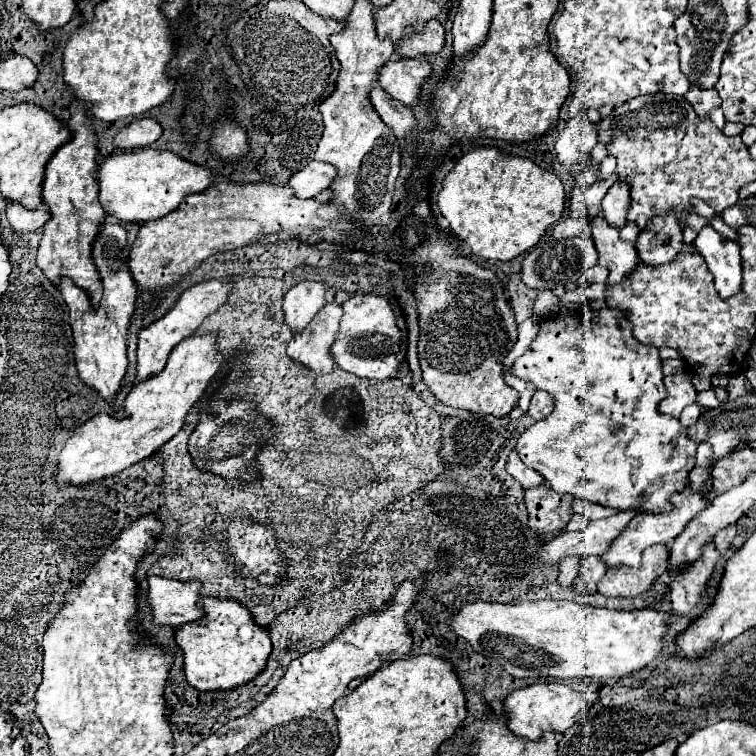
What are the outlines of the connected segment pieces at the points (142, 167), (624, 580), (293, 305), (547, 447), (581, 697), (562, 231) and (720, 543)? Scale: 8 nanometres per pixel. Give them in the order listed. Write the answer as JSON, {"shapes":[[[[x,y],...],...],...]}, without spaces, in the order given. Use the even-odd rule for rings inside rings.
{"shapes":[[[[138,149],[130,153],[118,153],[108,157],[98,167],[100,203],[104,205],[108,215],[118,217],[120,221],[146,223],[174,211],[186,195],[204,193],[204,189],[212,187],[216,177],[218,173],[214,169],[192,163],[172,151]]],[[[652,545],[642,555],[640,567],[622,567],[608,571],[598,583],[598,591],[608,599],[626,599],[644,593],[668,569],[668,547]]],[[[300,281],[284,293],[282,309],[292,331],[304,329],[326,303],[322,281]]],[[[589,304],[584,305],[581,310],[581,321],[578,321],[574,315],[558,315],[556,319],[544,319],[540,325],[540,333],[536,335],[536,339],[528,345],[528,349],[524,351],[522,357],[518,357],[512,365],[512,373],[520,379],[532,381],[536,385],[536,389],[548,391],[554,397],[554,411],[544,417],[542,421],[536,421],[532,427],[526,429],[526,433],[522,433],[516,451],[520,455],[520,459],[534,471],[542,473],[542,477],[546,479],[546,483],[558,491],[558,493],[570,493],[572,497],[580,497],[604,507],[612,507],[612,509],[620,509],[620,511],[628,511],[628,509],[640,509],[644,513],[654,513],[654,511],[668,511],[672,507],[670,497],[674,493],[678,493],[680,489],[684,489],[684,485],[688,485],[688,477],[690,471],[696,465],[696,443],[688,437],[688,429],[674,417],[668,415],[660,415],[658,411],[658,403],[666,397],[666,389],[664,389],[664,375],[662,375],[662,361],[658,357],[658,349],[652,345],[644,345],[640,341],[634,339],[632,335],[632,325],[628,323],[626,315],[605,307],[596,313]]],[[[534,683],[530,687],[518,689],[510,693],[504,701],[504,717],[508,729],[526,739],[526,741],[540,741],[544,733],[564,733],[576,719],[576,715],[592,703],[592,697],[596,701],[598,697],[598,685],[592,683],[578,683],[578,685],[564,685],[564,683]]],[[[560,219],[552,227],[552,239],[566,239],[566,237],[576,237],[580,235],[580,219]]],[[[728,525],[728,527],[724,527],[722,531],[716,533],[716,537],[714,537],[714,545],[716,545],[716,549],[718,549],[722,555],[726,555],[726,553],[730,551],[730,545],[732,545],[736,533],[738,533],[736,525]]]]}

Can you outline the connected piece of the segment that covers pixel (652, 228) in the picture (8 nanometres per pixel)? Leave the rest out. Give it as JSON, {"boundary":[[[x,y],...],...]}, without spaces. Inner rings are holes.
{"boundary":[[[670,213],[654,217],[652,223],[638,235],[638,257],[646,265],[666,265],[680,253],[684,245],[678,219]]]}

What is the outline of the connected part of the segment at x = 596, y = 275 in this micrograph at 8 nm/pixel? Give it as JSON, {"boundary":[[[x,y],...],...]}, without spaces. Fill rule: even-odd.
{"boundary":[[[596,265],[592,269],[588,269],[582,279],[578,281],[578,285],[590,285],[590,283],[606,283],[608,277],[608,269],[604,269],[602,265]]]}

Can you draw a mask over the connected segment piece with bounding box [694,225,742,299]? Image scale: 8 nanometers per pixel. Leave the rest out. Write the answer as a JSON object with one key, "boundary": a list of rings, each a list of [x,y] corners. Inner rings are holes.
{"boundary":[[[708,225],[704,227],[696,241],[696,251],[704,257],[710,273],[716,281],[716,291],[720,297],[728,299],[742,289],[742,265],[740,265],[740,245],[734,241],[722,241],[720,235]]]}

